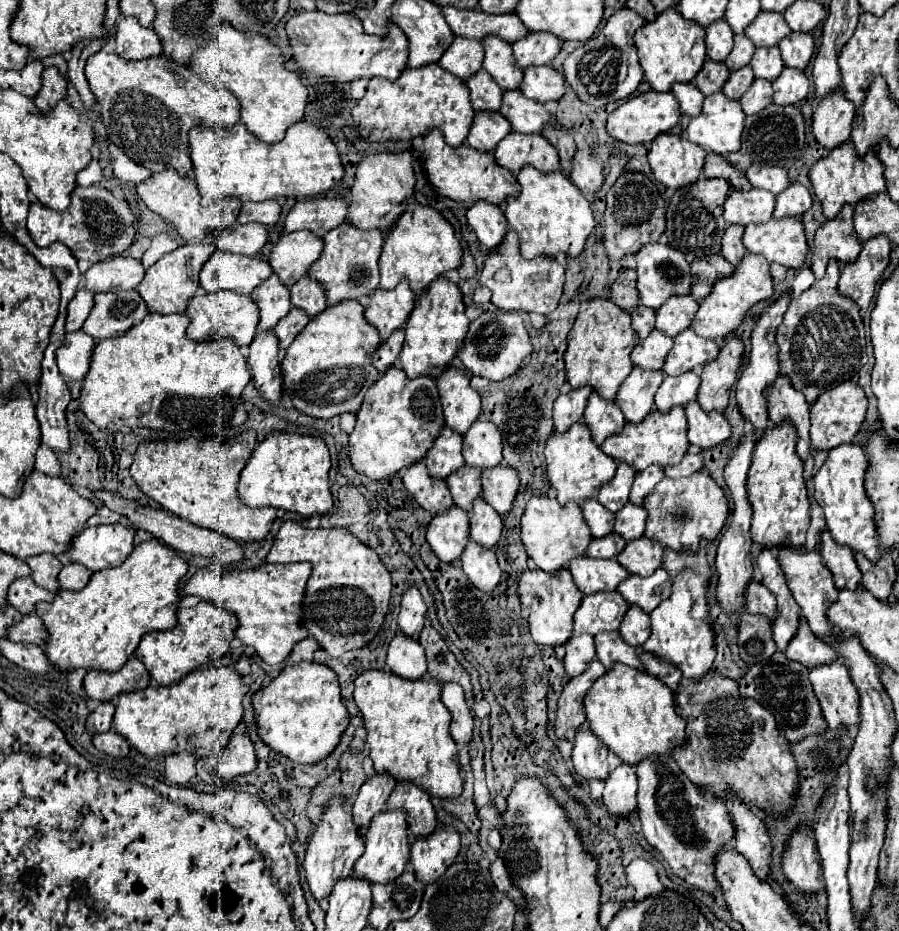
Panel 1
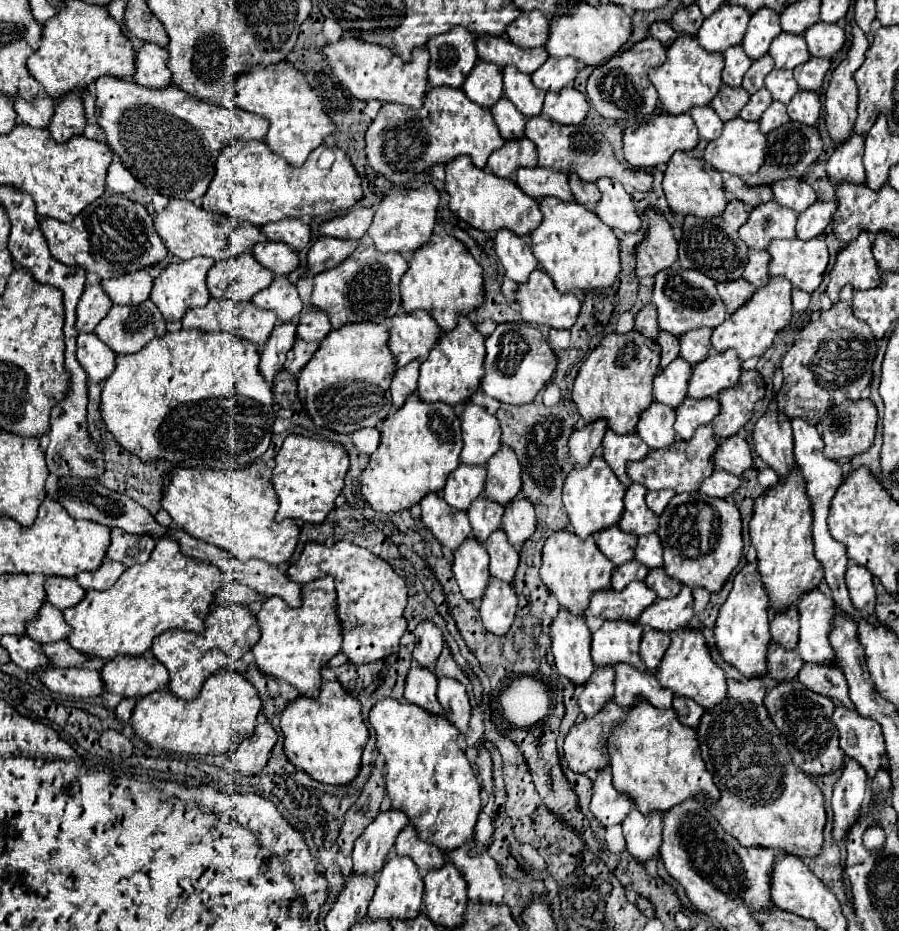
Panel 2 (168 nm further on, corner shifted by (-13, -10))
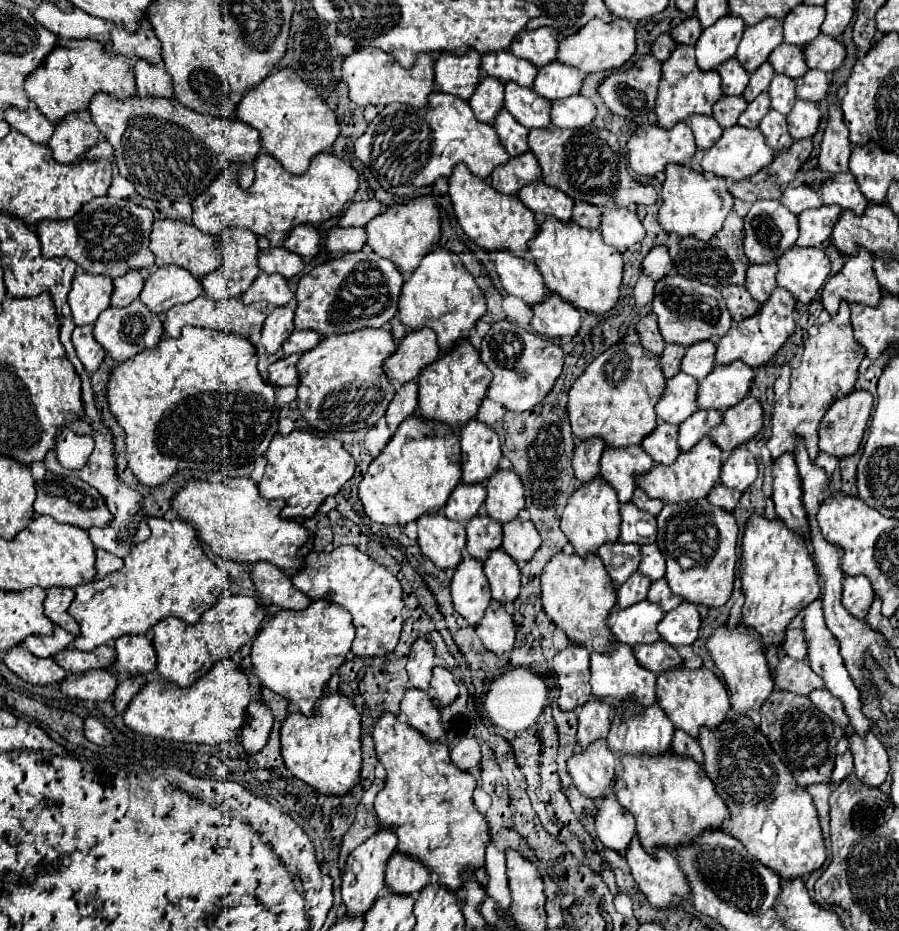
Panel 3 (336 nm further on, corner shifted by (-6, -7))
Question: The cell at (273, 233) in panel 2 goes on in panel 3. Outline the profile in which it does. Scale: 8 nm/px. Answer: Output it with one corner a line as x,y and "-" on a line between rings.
299,225
299,227
291,229
283,247
287,251
301,255
303,259
313,259
321,251
321,235
319,235
317,227
313,227
313,225

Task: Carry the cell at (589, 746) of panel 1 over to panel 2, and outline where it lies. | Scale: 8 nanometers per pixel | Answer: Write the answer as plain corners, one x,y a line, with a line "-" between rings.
610,768
598,770
596,780
592,784
592,802
590,802
592,814
604,826
608,826
608,824
622,822
632,806
634,802
630,802
626,794
618,794
618,790
614,790

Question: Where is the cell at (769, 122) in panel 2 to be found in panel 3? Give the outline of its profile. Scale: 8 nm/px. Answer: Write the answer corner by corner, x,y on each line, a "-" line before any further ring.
771,109
771,111
763,117
759,129
761,129
761,133
765,135
765,143
767,143
775,153
787,151
787,149
791,147
791,143
793,143
791,135
789,135
789,131
787,131
787,121
785,121
785,117
783,117
779,111
775,111
775,109

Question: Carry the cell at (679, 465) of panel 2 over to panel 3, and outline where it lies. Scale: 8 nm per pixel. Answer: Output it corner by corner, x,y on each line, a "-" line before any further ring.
703,437
691,451
681,453
671,467
655,465
647,475
641,475
637,479
637,487
643,489
651,499
661,499
663,503
669,503
669,505
695,501
695,499
707,497
711,493
711,487
719,483
721,467
723,467
721,449
715,447
715,443
709,437

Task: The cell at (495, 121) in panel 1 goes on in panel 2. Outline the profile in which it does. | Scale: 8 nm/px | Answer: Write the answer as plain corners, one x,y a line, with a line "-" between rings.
528,138
506,140
504,146
488,158
488,168
500,178
510,178
520,166
536,166
536,158
536,146

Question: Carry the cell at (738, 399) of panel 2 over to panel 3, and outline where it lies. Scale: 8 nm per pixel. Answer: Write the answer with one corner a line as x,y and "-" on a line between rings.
747,395
741,403
727,409
723,423
715,427
709,437
723,451
731,453
741,443
751,441
763,429
763,409
753,395

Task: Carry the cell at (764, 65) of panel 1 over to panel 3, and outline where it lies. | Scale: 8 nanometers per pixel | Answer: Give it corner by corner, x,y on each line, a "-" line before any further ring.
775,75
769,85
769,97
771,107
783,115
787,115
795,103
795,81
791,81
785,75

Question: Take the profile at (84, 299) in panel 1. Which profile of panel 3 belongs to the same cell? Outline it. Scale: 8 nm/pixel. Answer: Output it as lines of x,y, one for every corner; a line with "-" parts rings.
77,273
73,279
73,289
69,293
69,305
75,325
95,323
99,313
109,307
113,293
113,279
105,275

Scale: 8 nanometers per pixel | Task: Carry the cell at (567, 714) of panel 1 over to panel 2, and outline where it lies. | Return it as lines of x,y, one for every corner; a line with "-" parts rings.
612,700
594,714
594,718
582,718
576,722
564,740
564,758
574,772
600,770
608,764
606,740
614,722
624,720
626,714

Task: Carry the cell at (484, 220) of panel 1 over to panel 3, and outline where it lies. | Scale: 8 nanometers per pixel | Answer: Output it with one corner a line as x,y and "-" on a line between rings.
499,251
495,255
495,267
497,267
497,275
503,283
503,289
509,295
523,299
531,307
535,303
543,303
543,299
547,297
547,287
543,283
541,273
535,267
535,263
515,257
513,253

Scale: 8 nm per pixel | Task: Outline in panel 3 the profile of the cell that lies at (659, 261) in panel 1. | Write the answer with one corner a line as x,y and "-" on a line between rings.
671,273
655,285
653,313
659,319
659,329
665,343
675,343
681,347
689,347
691,343
699,341
715,341
723,337
733,323
719,289
703,285
697,279
685,279
679,273

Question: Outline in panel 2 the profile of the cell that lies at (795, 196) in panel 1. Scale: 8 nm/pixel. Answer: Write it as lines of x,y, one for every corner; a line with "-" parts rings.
814,202
814,206
806,208
796,222
796,236
800,240
810,240
824,232
828,222
832,220
832,212
836,210
834,202

